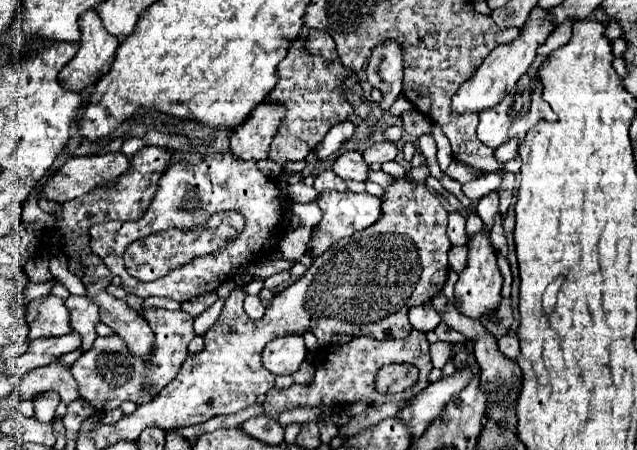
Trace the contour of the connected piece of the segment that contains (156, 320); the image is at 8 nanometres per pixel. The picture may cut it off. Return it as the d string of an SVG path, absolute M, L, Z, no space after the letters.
M151 308L147 310L147 320L151 322L151 330L155 332L155 350L151 362L129 360L125 342L121 342L121 338L113 334L107 338L97 336L93 348L81 354L81 358L71 366L71 374L79 384L79 396L85 398L93 408L113 410L119 408L125 400L131 400L135 404L147 402L145 386L153 388L153 394L157 394L163 384L173 380L173 376L179 372L181 362L187 358L187 344L195 338L193 316L183 310L169 312L161 308Z

